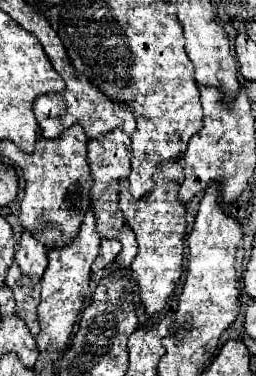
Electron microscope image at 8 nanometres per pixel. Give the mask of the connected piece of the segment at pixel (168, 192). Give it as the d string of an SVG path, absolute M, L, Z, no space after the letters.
M168 160L168 164L160 164L154 172L154 190L136 200L130 194L128 180L120 180L120 210L124 212L128 224L132 226L138 240L138 254L132 260L132 278L140 286L142 304L148 316L156 316L166 306L168 296L176 288L182 276L184 264L184 234L186 234L186 206L178 200L178 190L184 180L184 168L180 160Z

